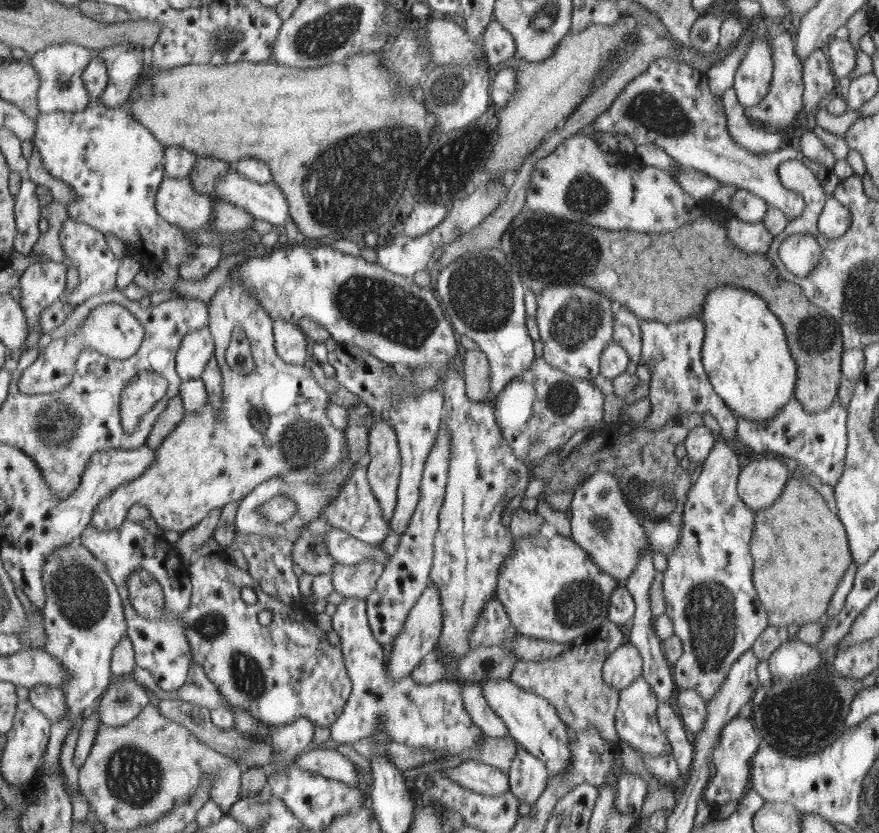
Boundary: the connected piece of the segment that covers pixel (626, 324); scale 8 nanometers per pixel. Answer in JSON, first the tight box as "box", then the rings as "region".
{"box":[614,307,641,363],"region":[[[624,307],[618,310],[615,317],[614,340],[628,352],[630,362],[638,363],[641,361],[640,320]]]}

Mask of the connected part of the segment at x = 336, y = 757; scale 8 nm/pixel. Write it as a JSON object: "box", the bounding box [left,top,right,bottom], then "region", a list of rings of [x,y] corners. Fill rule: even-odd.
{"box":[295,747,360,789],"region":[[[311,747],[310,751],[306,750],[298,756],[295,762],[312,774],[318,774],[326,779],[343,781],[356,789],[360,786],[357,766],[335,749]]]}

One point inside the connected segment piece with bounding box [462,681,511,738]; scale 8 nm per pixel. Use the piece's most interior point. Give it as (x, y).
(483, 715)

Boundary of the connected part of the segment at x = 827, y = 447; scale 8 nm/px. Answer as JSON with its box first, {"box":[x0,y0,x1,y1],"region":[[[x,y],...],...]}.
{"box":[736,398,847,486],"region":[[[794,398],[780,408],[774,420],[766,424],[756,424],[754,420],[746,420],[736,416],[738,420],[739,442],[762,456],[794,458],[797,464],[808,468],[816,474],[822,484],[836,486],[842,476],[847,447],[846,420],[847,410],[840,405],[838,398],[827,409],[815,413],[805,413],[798,399]]]}

